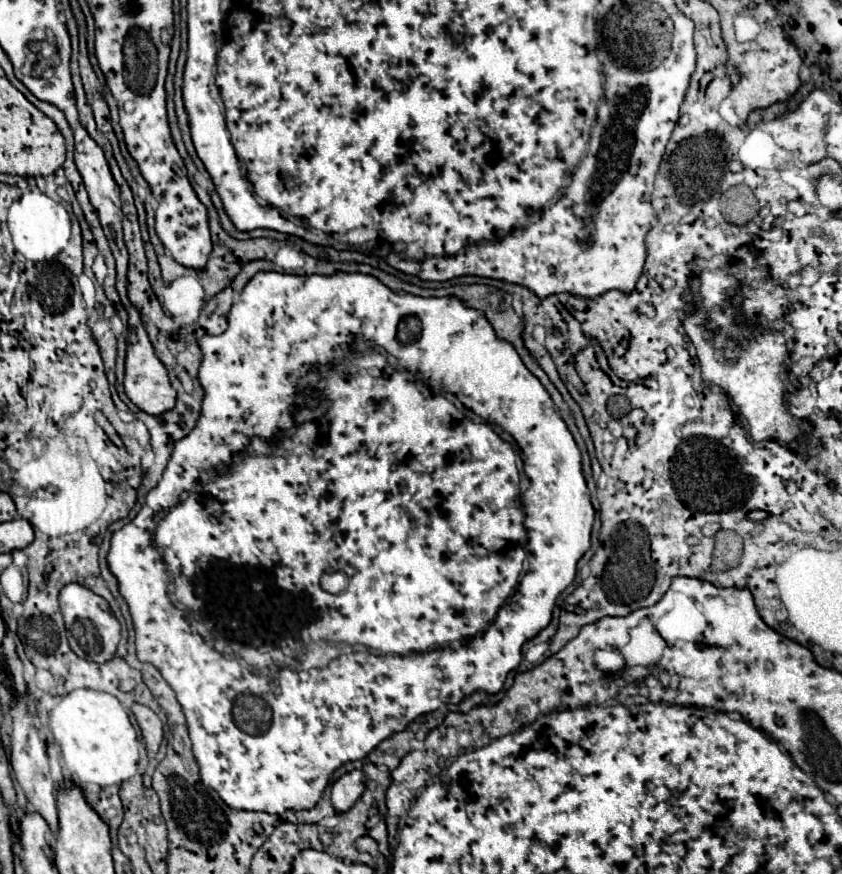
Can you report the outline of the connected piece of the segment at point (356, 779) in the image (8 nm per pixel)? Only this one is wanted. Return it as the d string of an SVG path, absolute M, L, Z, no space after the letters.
M361 770L343 774L331 788L331 804L335 812L347 812L365 790L365 776Z

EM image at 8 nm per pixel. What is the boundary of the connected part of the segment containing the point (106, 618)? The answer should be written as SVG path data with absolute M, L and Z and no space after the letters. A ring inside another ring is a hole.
M71 582L71 584L63 586L63 590L59 592L59 606L61 606L63 620L65 620L69 646L77 656L99 662L99 664L107 662L115 656L119 638L121 638L121 626L117 622L117 618L113 616L105 598L97 596L95 592L91 592L89 588L85 588L77 582Z

